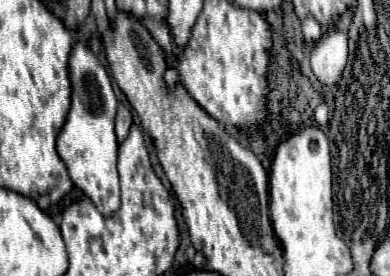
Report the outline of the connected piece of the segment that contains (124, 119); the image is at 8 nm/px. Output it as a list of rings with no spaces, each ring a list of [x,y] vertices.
[[[120,103],[120,105],[118,105],[118,113],[116,113],[116,139],[118,139],[118,143],[122,143],[122,141],[126,139],[130,125],[132,125],[132,115],[130,115],[130,111]]]

